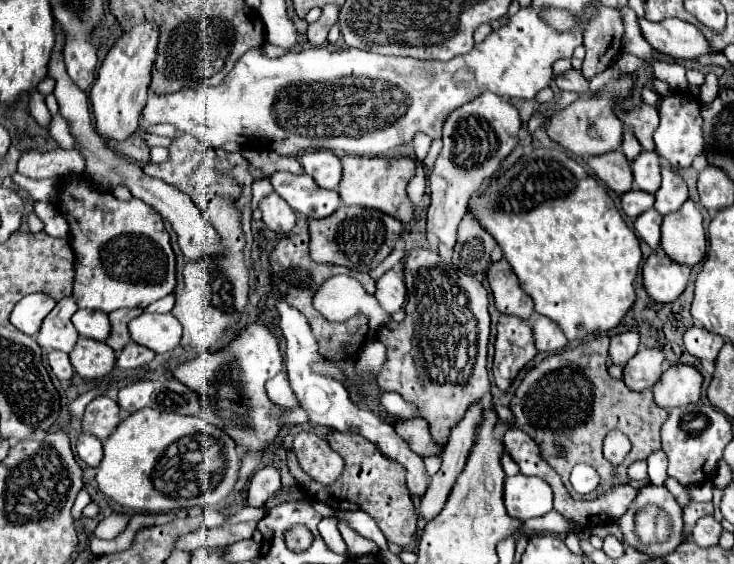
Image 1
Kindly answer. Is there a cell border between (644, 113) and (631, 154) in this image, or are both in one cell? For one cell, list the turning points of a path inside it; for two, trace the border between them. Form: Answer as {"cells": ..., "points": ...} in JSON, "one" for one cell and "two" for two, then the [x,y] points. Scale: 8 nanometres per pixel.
{"cells":"two","points":[[624,129],[631,130],[631,132],[634,134],[634,137],[636,137],[636,139],[640,142],[640,145],[642,146],[643,150]]}

